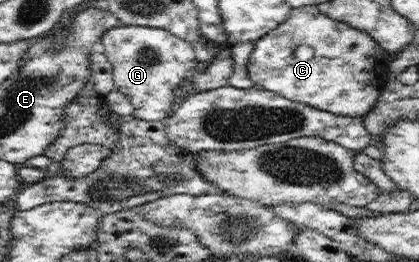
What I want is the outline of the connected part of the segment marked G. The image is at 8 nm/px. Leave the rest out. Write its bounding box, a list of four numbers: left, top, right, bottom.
[100,25,199,121]

